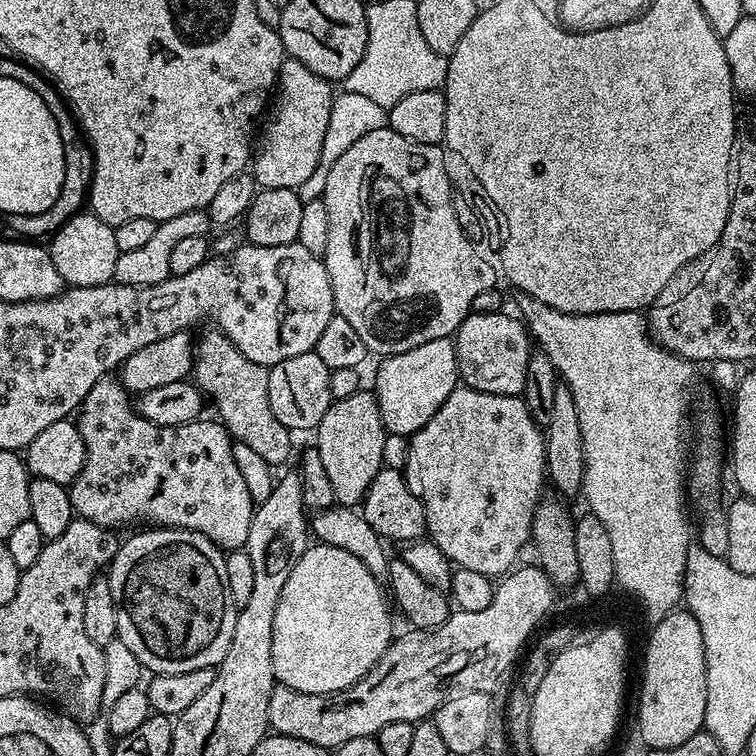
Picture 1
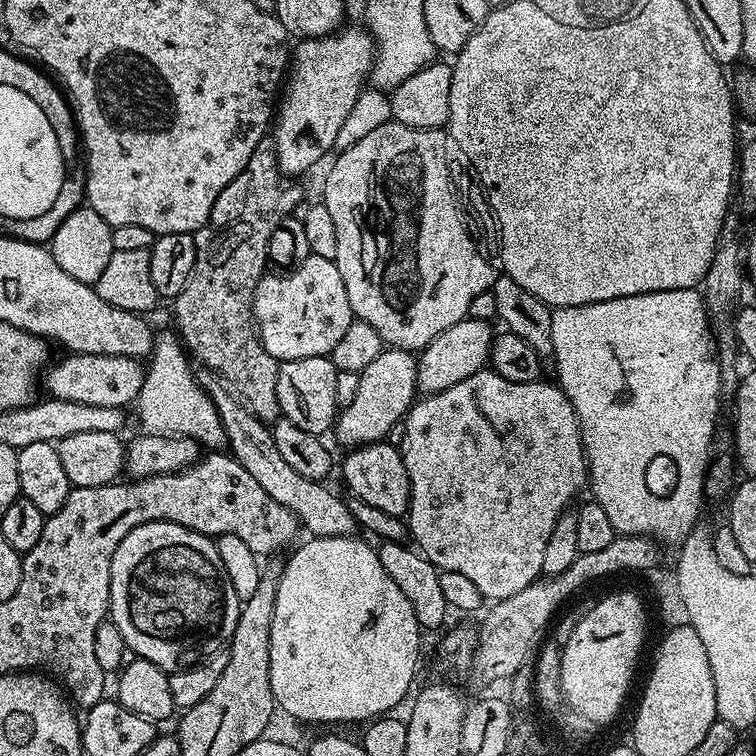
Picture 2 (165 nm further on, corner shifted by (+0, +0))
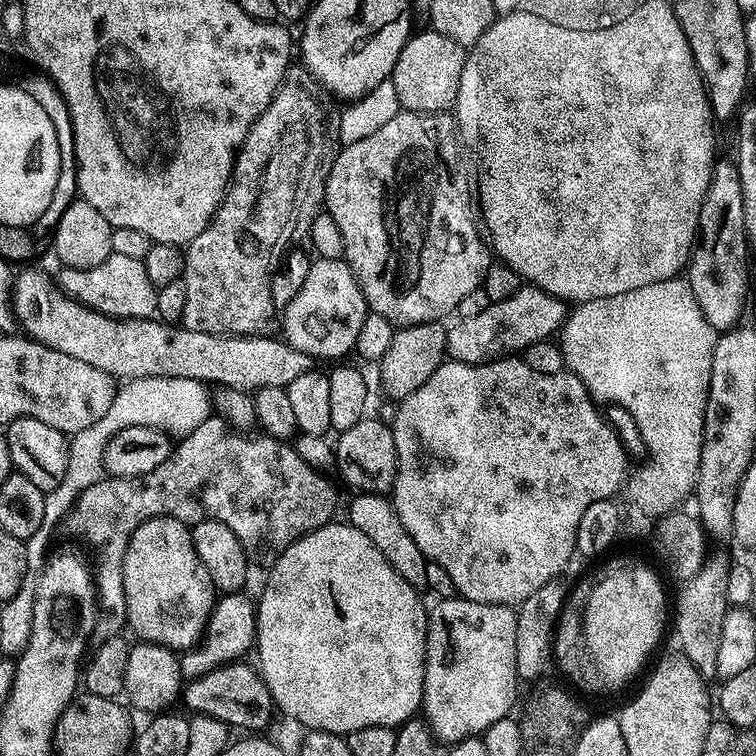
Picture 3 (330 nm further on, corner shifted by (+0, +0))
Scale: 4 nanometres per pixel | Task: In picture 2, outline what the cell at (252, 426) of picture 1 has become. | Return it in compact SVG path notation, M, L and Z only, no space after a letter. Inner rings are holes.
M262 142L250 154L250 162L244 171L218 194L212 207L210 218L195 234L196 257L194 266L185 288L174 297L176 304L176 325L183 347L190 350L193 357L200 359L199 363L206 368L213 368L218 375L228 381L233 392L248 405L248 409L261 422L269 426L282 416L278 402L278 370L281 361L276 360L270 350L260 340L256 330L256 322L252 315L252 303L256 293L256 283L266 274L264 267L269 267L268 243L279 226L281 219L291 216L297 210L296 204L288 200L296 196L300 188L291 179L286 178L276 163L276 153L267 143Z

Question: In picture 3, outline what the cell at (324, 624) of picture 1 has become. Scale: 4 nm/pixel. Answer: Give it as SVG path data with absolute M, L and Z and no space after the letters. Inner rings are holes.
M329 522L323 528L314 530L310 534L306 534L302 538L298 538L288 546L288 549L281 554L278 559L271 565L272 573L268 576L268 585L264 588L264 593L258 599L258 607L256 610L256 642L255 651L260 651L260 664L258 663L258 671L264 677L264 685L270 690L273 705L277 709L280 708L292 720L297 720L300 724L305 724L305 729L314 732L334 732L337 734L347 734L354 730L362 730L362 726L386 726L387 728L396 728L413 719L421 711L424 702L424 655L426 654L426 642L428 641L428 613L429 609L424 608L424 604L420 601L421 593L417 589L410 586L410 582L406 582L406 578L402 578L402 574L398 574L398 570L394 570L394 566L390 566L390 562L386 562L386 558L382 558L382 554L378 550L378 546L374 546L374 542L370 542L370 538L366 538L366 534L362 534L362 530L352 527L347 522Z

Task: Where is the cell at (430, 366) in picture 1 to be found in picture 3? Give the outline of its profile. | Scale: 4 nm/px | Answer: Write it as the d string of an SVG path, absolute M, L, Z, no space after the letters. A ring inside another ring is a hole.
M525 283L513 296L497 304L492 303L475 318L457 319L456 325L447 329L446 352L458 364L483 364L490 360L508 358L523 353L534 342L549 339L559 333L565 319L565 301Z

